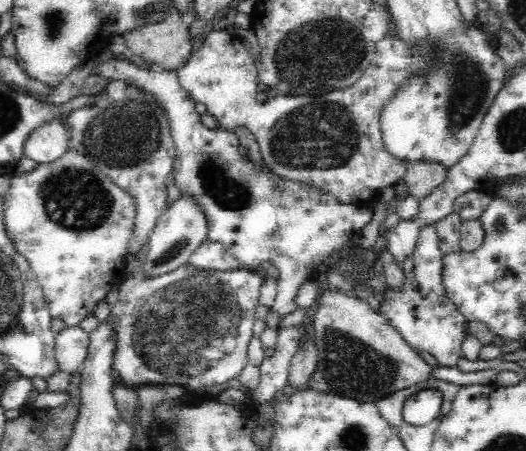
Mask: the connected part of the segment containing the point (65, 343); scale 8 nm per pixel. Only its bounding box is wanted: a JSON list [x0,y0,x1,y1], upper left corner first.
[55,326,89,374]

